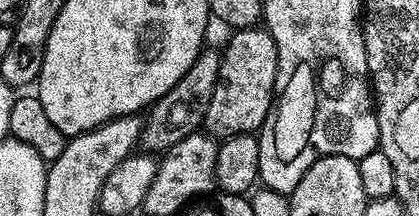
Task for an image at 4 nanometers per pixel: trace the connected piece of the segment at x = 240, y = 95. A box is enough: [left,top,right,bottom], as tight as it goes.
[202,26,277,141]

